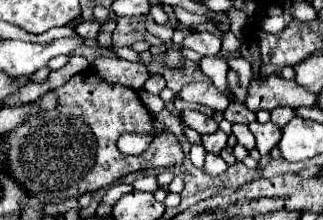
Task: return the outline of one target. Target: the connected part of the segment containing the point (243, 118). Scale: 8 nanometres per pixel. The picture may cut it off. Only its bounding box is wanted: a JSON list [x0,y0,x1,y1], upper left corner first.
[225,102,257,124]

